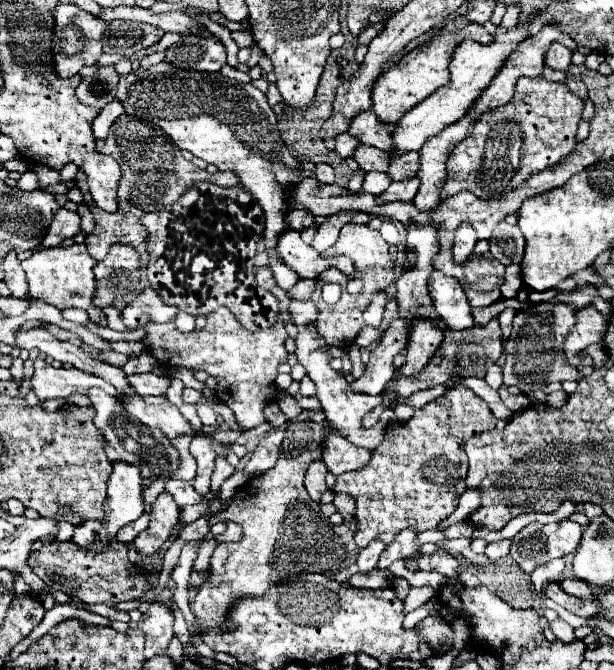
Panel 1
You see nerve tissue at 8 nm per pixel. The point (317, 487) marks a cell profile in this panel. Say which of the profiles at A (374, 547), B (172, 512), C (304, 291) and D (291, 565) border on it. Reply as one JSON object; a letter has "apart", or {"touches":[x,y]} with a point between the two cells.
{"A":"apart","B":"apart","C":"apart","D":{"touches":[304,483]}}

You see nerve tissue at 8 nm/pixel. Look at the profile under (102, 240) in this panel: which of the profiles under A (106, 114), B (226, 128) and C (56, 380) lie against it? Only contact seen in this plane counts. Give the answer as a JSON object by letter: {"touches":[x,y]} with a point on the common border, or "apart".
{"A":{"touches":[110,127]},"B":{"touches":[156,126]},"C":"apart"}

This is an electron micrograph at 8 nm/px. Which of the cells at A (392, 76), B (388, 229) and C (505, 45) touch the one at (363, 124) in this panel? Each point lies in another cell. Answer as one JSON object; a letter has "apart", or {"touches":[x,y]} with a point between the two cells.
{"A":{"touches":[381,121]},"B":"apart","C":{"touches":[393,140]}}

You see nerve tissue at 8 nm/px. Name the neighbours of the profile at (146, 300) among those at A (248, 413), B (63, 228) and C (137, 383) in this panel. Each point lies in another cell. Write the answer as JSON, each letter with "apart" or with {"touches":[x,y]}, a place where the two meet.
{"A":{"touches":[157,322]},"B":"apart","C":"apart"}

